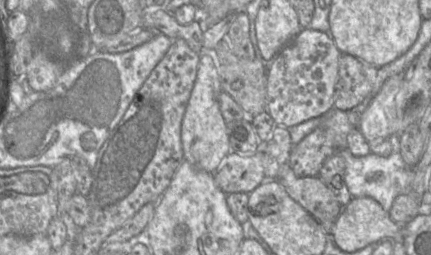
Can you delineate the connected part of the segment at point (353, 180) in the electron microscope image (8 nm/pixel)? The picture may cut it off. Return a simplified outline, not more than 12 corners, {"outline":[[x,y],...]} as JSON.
{"outline":[[394,151],[341,155],[352,198],[365,196],[389,212],[410,192],[414,167]]}

